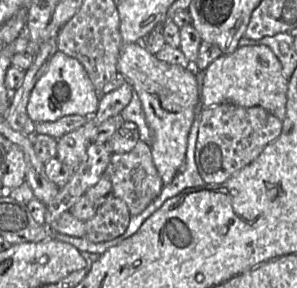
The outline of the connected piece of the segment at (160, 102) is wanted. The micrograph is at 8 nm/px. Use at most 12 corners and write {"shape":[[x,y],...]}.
{"shape":[[122,44],[117,72],[150,128],[163,182],[185,160],[200,107],[195,70]]}

